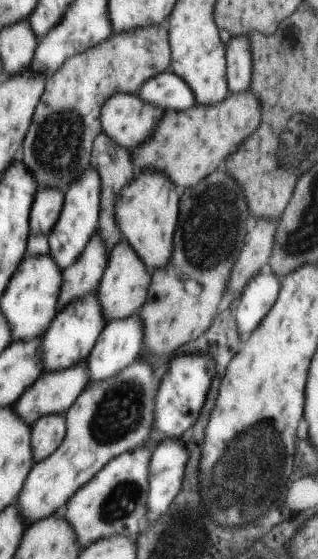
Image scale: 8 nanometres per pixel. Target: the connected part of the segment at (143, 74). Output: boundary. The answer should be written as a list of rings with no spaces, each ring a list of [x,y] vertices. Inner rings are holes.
[[[164,23],[160,26],[149,25],[145,28],[125,31],[121,34],[112,34],[112,36],[109,37],[104,43],[94,46],[92,49],[86,50],[84,53],[76,54],[75,56],[72,56],[72,58],[68,58],[68,62],[63,64],[62,68],[60,68],[56,73],[48,75],[48,90],[43,90],[44,102],[40,102],[40,106],[35,107],[36,110],[34,112],[36,112],[36,122],[34,122],[34,116],[32,116],[31,125],[29,126],[27,133],[23,138],[21,154],[21,160],[24,162],[24,166],[28,166],[28,170],[32,170],[32,174],[36,174],[36,182],[40,182],[40,188],[55,189],[64,194],[69,186],[74,183],[86,170],[88,170],[90,166],[91,150],[94,147],[94,141],[102,132],[100,114],[102,114],[102,107],[106,104],[106,102],[117,93],[128,93],[130,95],[136,95],[137,91],[143,87],[144,82],[155,78],[158,74],[164,73],[166,70],[168,70],[170,63],[171,52],[166,25]]]

